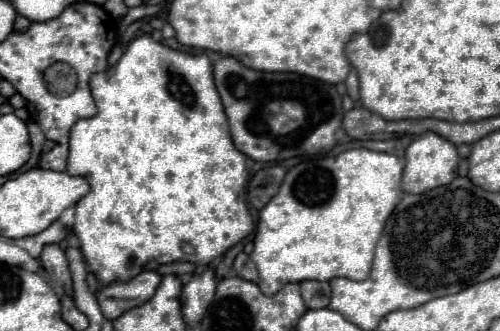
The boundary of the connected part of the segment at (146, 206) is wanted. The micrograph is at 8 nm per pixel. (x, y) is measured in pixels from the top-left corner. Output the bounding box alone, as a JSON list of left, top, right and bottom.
[67,35,253,283]

